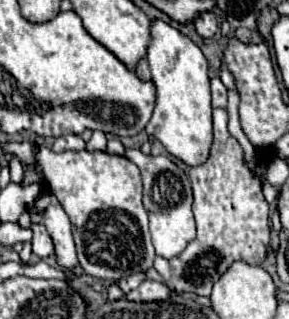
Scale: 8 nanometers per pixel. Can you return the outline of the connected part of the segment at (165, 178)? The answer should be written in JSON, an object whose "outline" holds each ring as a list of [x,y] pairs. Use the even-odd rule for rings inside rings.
{"outline":[[[127,148],[125,156],[135,162],[143,176],[143,206],[149,212],[149,228],[157,256],[173,258],[195,238],[195,220],[191,214],[191,184],[185,172],[167,156],[145,156],[141,150]]]}

